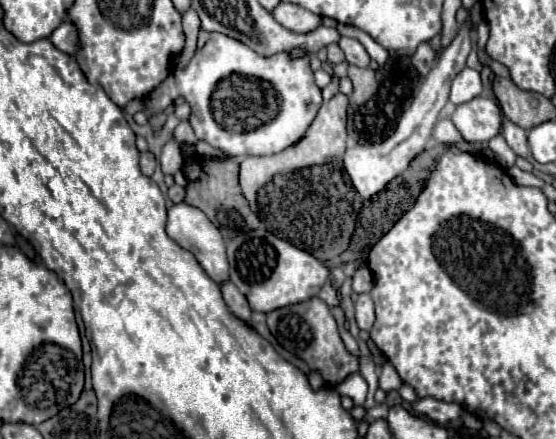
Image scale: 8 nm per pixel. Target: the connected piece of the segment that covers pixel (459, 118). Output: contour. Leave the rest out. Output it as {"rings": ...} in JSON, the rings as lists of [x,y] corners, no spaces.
{"rings":[[[478,96],[458,106],[452,114],[452,122],[464,140],[488,142],[498,134],[502,114],[496,100],[488,96]]]}

